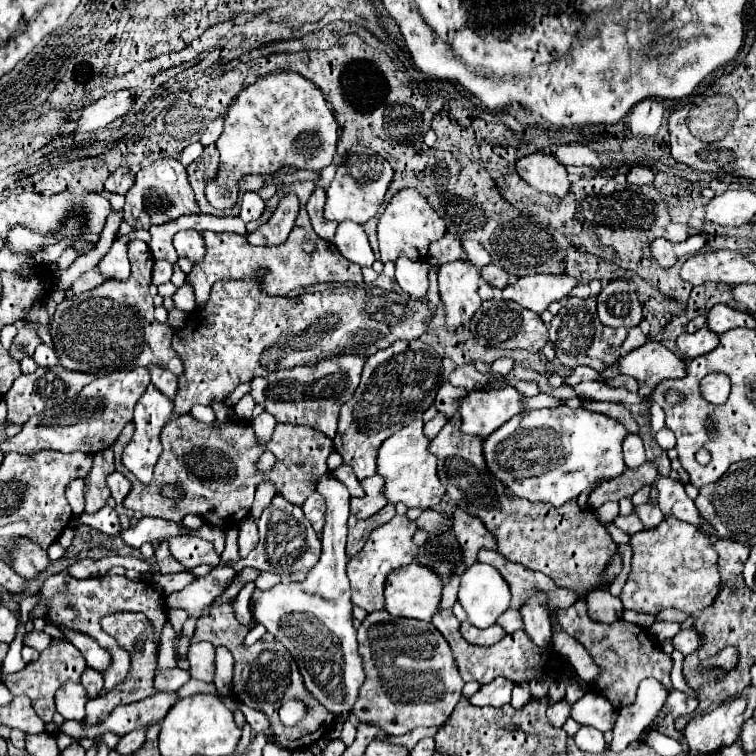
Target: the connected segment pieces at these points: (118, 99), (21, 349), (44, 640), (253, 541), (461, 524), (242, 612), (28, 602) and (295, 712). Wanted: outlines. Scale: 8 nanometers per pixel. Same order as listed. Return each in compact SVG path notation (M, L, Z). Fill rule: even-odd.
M133 91L107 93L105 97L101 97L95 103L89 103L83 109L81 117L75 121L75 129L71 135L89 133L89 131L97 131L97 129L105 127L107 123L115 121L117 117L123 117L125 113L129 113L133 109L133 103L135 103Z
M25 325L17 331L13 343L11 343L11 349L9 349L9 355L13 355L17 361L21 361L23 357L29 357L35 353L35 347L41 343L39 335L37 335L37 329L33 325Z
M33 629L31 633L25 633L23 635L23 645L29 645L29 647L33 647L37 651L43 651L43 649L47 649L51 645L51 637L45 635L43 631Z
M247 517L239 529L239 555L241 555L241 559L247 557L257 547L257 541L259 541L257 523L253 517Z
M455 509L451 519L453 519L453 531L463 549L463 559L465 559L467 567L471 567L477 561L479 549L483 549L483 547L497 549L495 537L491 537L491 533L485 529L485 525L481 525L481 521L477 521L477 517L473 517L461 509Z
M251 581L251 583L247 583L247 585L239 591L239 595L237 595L237 599L235 599L235 615L237 615L237 619L239 619L241 623L245 623L245 625L251 621L249 599L251 599L253 591L255 591L255 583Z
M31 593L25 598L23 598L19 603L21 620L23 623L27 623L29 620L29 614L34 610L34 607L37 605L37 593Z
M291 699L289 703L285 703L285 705L279 709L281 721L283 721L285 725L295 725L297 721L301 721L301 719L305 717L305 713L307 713L307 707L305 707L301 701L297 701L297 699Z

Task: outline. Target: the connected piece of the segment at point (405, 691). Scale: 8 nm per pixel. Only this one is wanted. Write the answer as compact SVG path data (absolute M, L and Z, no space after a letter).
M403 617L377 625L363 623L357 639L367 673L353 707L357 721L375 723L387 735L405 735L415 727L439 727L451 717L465 683L455 667L449 643L433 623Z

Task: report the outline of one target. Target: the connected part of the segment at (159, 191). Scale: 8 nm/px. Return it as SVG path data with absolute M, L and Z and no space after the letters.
M169 157L155 161L147 169L141 169L137 173L135 185L129 189L129 193L125 197L127 197L127 203L123 207L125 217L119 227L121 235L127 235L135 229L149 229L151 225L161 225L161 223L181 217L181 215L199 213L199 205L195 203L195 195L187 181L185 167L177 159L169 159Z

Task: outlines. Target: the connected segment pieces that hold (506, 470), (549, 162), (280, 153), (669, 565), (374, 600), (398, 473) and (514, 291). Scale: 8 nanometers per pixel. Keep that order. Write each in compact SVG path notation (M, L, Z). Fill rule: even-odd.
M561 405L551 409L525 411L513 417L505 425L501 425L497 433L491 433L483 441L483 451L491 473L499 481L503 481L513 495L525 497L529 501L553 503L555 507L559 507L571 499L577 499L585 489L593 489L597 479L601 477L615 479L627 469L621 451L621 443L625 435L627 431L611 417L605 417L603 413L595 413L587 409L569 409L567 405Z
M545 153L525 155L515 163L515 169L521 175L521 179L525 179L531 187L539 191L557 197L563 197L569 191L567 171L553 155Z
M277 71L277 73L265 75L265 77L259 77L253 85L249 85L239 95L237 103L233 103L227 109L225 129L215 143L221 153L219 175L213 179L213 183L209 183L205 187L207 201L215 209L221 209L221 211L233 207L237 203L237 195L239 195L239 181L241 181L241 177L245 177L249 173L269 175L269 173L279 171L285 165L291 165L297 169L321 171L323 167L333 163L337 139L339 139L339 125L337 125L327 101L323 99L323 93L311 81L307 81L305 77L291 73L291 71Z
M665 517L657 527L635 533L629 543L633 547L633 563L621 593L625 609L639 613L659 613L663 609L675 607L697 617L701 609L713 603L721 587L717 551L713 549L713 541L699 527L675 517Z
M395 515L389 523L385 523L383 527L377 527L371 533L365 547L355 557L351 557L351 561L347 563L349 579L351 579L351 591L353 591L353 605L363 607L369 613L383 609L383 605L385 605L383 587L385 587L387 575L397 567L413 563L413 559L417 555L417 545L413 543L415 531L417 531L415 521L407 519L405 515Z
M423 419L409 423L407 427L397 431L389 439L385 439L379 449L377 473L385 477L385 495L387 495L389 503L393 503L393 505L403 501L407 507L429 509L429 507L435 507L447 493L437 475L437 455L433 455L427 449L431 439L425 437L423 425L425 425Z
M537 273L519 277L519 283L511 283L503 289L503 299L511 299L523 305L529 311L543 313L553 301L561 301L569 297L571 289L579 281L567 275L553 275L553 273Z

